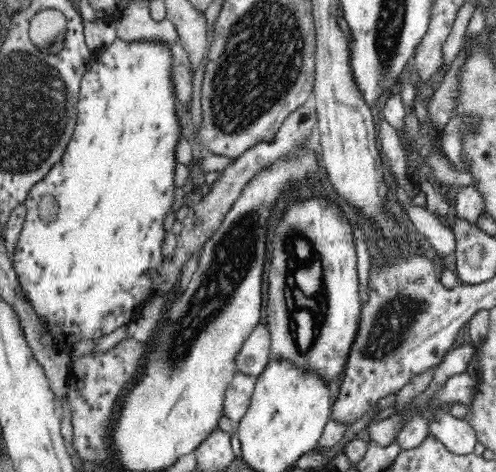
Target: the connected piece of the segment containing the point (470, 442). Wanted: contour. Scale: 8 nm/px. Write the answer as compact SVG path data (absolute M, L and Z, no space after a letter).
M436 410L429 435L435 436L444 447L457 456L473 453L478 440L474 428L466 419L455 418L449 411Z

